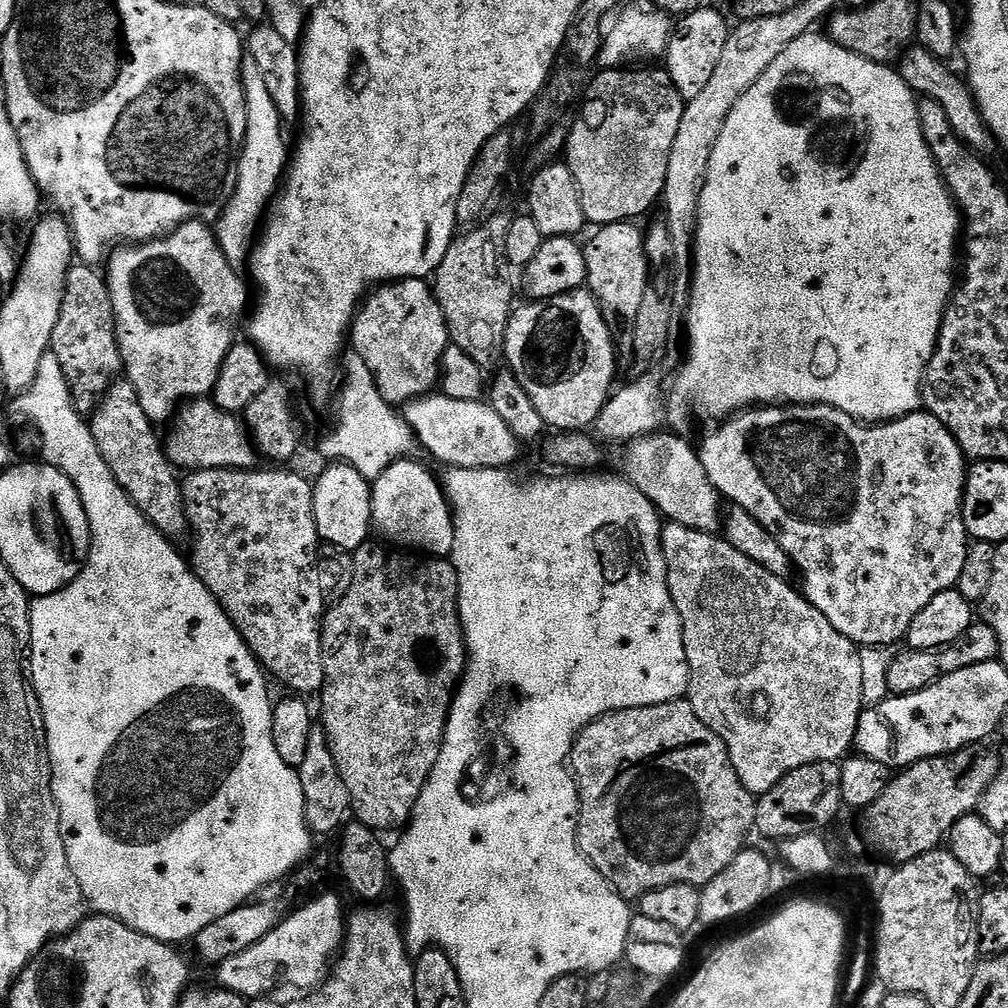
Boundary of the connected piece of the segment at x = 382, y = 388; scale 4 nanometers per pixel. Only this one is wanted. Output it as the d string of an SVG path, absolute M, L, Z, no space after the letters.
M427 279L393 280L367 293L350 329L351 351L358 353L370 370L376 388L387 404L403 406L427 396L439 385L440 363L449 346L448 327L433 285Z

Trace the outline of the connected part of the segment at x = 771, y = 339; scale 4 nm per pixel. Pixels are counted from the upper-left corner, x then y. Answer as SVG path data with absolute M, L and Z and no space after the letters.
M809 34L809 35L807 35L807 36L803 36L803 37L802 37L802 38L798 38L798 42L790 42L790 46L786 46L786 50L782 50L782 54L778 54L778 58L774 58L774 62L770 62L770 67L769 67L769 68L767 68L767 69L766 69L766 74L762 74L762 78L758 78L758 82L754 82L754 86L750 86L750 90L746 90L746 94L742 94L742 98L738 98L738 102L737 102L737 103L736 103L736 105L735 105L735 106L734 106L734 110L730 110L730 114L729 114L729 115L728 115L728 117L727 117L727 118L726 118L726 126L722 126L722 134L718 134L718 142L714 142L714 150L713 150L713 151L712 151L712 153L711 153L711 154L710 154L710 166L709 166L709 167L708 167L708 173L707 173L707 174L706 174L706 178L705 178L705 179L704 179L704 189L703 189L703 190L702 190L702 194L701 194L701 195L700 195L700 205L699 205L699 206L698 206L698 222L697 222L697 223L696 223L696 242L695 242L695 245L694 245L694 275L693 275L693 278L692 278L692 293L691 293L691 294L690 294L690 298L689 298L689 299L688 299L688 310L687 310L687 313L686 313L686 319L688 319L688 357L686 357L686 358L685 358L685 360L684 360L684 365L682 365L682 366L681 366L681 368L680 368L680 373L678 373L678 374L677 374L677 376L676 376L676 373L675 373L675 376L674 376L674 383L673 383L673 384L672 384L672 385L671 385L671 388L670 388L670 395L669 395L669 396L668 396L668 397L667 397L667 400L666 400L666 404L667 404L667 407L668 407L668 408L669 408L669 409L670 409L670 416L671 416L671 419L672 419L672 416L673 416L673 418L674 418L674 419L676 419L676 420L684 420L684 419L686 419L686 418L687 418L687 416L688 416L688 415L690 415L690 414L691 414L691 412L692 412L692 411L696 411L696 412L697 412L697 414L698 414L698 415L700 415L700 416L701 416L701 418L702 418L702 419L704 419L704 420L716 420L716 421L712 421L712 422L723 422L723 421L725 421L725 420L727 420L727 419L728 419L728 417L729 417L729 416L734 416L734 415L736 415L736 413L737 413L737 412L742 412L742 411L745 411L745 410L747 410L747 409L749 409L749 408L751 408L751 407L753 407L753 406L783 406L783 405L785 405L785 404L829 404L829 405L830 405L830 406L834 406L834 407L835 407L835 408L837 408L837 409L838 409L838 410L842 410L842 411L843 411L843 412L845 412L845 413L846 413L846 414L850 414L850 415L851 415L851 416L852 416L852 417L854 417L854 418L855 418L855 419L856 419L856 420L859 420L859 421L861 421L861 422L863 422L863 423L866 423L866 424L883 424L883 423L885 423L885 422L887 422L887 421L890 421L890 420L898 420L898 419L900 419L900 417L901 417L901 416L909 416L909 414L910 414L910 413L911 413L911 412L919 412L919 411L921 411L921 408L922 408L922 381L923 381L923 378L924 378L924 370L925 370L925 368L927 368L927 367L928 367L928 363L929 363L929 362L930 362L930 361L932 361L932 355L933 355L933 354L934 354L934 350L935 350L935 349L936 349L936 339L937 339L937 338L939 338L939 337L940 337L940 327L941 327L941 326L942 326L942 318L943 318L943 317L944 317L944 311L945 311L945 310L946 310L946 309L948 309L948 301L949 301L949 300L951 300L951 298L952 298L952 294L953 294L953 291L954 291L954 289L955 289L955 287L956 287L956 285L957 285L957 283L958 283L958 241L959 241L959 240L960 240L960 239L961 239L961 236L962 236L962 213L961 213L961 211L960 211L960 209L959 209L959 208L957 208L957 206L956 206L956 201L955 201L955 200L953 200L953 199L952 199L952 195L950 195L950 193L948 193L948 187L947 187L947 186L945 186L945 185L944 185L944 180L943 180L943 178L941 178L941 177L940 177L940 171L939 171L939 170L938 170L938 166L937 166L937 165L936 165L936 163L935 163L935 162L934 162L934 158L933 158L933 157L932 157L932 155L931 155L931 154L930 154L930 146L926 146L926 138L922 138L922 137L921 137L921 136L920 136L920 135L921 135L921 134L922 134L922 126L921 126L921 125L920 125L920 123L919 123L919 122L918 122L918 97L917 97L917 95L916 95L916 93L915 93L915 92L913 92L913 90L912 90L912 88L911 88L911 87L910 87L910 86L906 86L906 82L905 82L905 81L904 81L904 80L903 80L903 78L901 78L901 76L900 76L900 73L899 73L899 71L897 71L897 69L896 69L896 68L895 68L895 67L892 67L892 66L889 66L889 65L886 65L886 64L879 64L879 63L878 63L878 62L874 62L874 61L873 61L873 60L867 60L867 59L866 59L866 58L862 58L862 57L861 57L861 56L859 56L859 55L858 55L858 53L856 53L856 52L851 52L851 51L850 51L850 50L846 50L846 49L845 49L845 48L843 48L843 47L842 47L842 46L838 46L838 45L837 45L837 44L835 44L835 43L834 43L834 41L832 41L832 39L830 39L830 38L829 38L829 37L828 37L828 36L827 36L827 35L824 35L824 34L821 34L821 36L816 36L816 35L817 35L817 34Z

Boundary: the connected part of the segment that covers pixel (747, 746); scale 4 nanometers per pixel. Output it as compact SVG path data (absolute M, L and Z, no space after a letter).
M665 523L660 529L660 541L664 551L664 561L668 567L668 585L670 586L670 598L674 598L674 606L680 615L682 622L682 638L686 650L686 662L688 663L688 691L686 698L694 706L694 714L722 738L726 750L730 754L730 762L746 790L753 796L759 798L765 796L786 774L798 770L807 764L814 762L826 762L835 760L837 762L849 755L850 749L856 742L856 727L860 721L860 713L866 705L863 700L862 688L862 658L861 649L850 638L838 634L834 626L826 617L812 605L809 600L799 591L796 592L788 585L789 581L783 576L770 574L758 562L750 562L746 554L734 550L723 535L710 532L699 532L690 530L681 524Z

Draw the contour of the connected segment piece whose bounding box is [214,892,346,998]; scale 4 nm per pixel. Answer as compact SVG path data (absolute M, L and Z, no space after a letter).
M328 892L325 896L316 896L309 904L304 904L300 909L297 907L295 910L289 911L285 916L283 922L278 926L274 926L274 930L270 930L270 934L266 934L266 938L262 938L262 942L254 942L254 946L250 946L250 950L242 950L242 954L234 954L230 958L226 958L226 962L215 965L214 972L216 972L215 983L221 988L228 988L231 992L236 992L238 995L245 998L268 998L273 995L272 992L275 988L280 988L283 984L289 984L292 988L308 988L304 990L315 990L328 979L328 973L344 943L344 937L346 935L346 911L340 905L340 900L334 893Z

